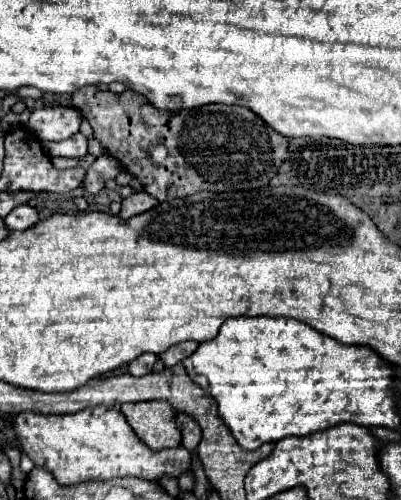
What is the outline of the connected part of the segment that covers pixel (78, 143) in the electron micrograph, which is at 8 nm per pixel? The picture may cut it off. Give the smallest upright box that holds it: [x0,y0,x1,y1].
[42,132,88,158]

